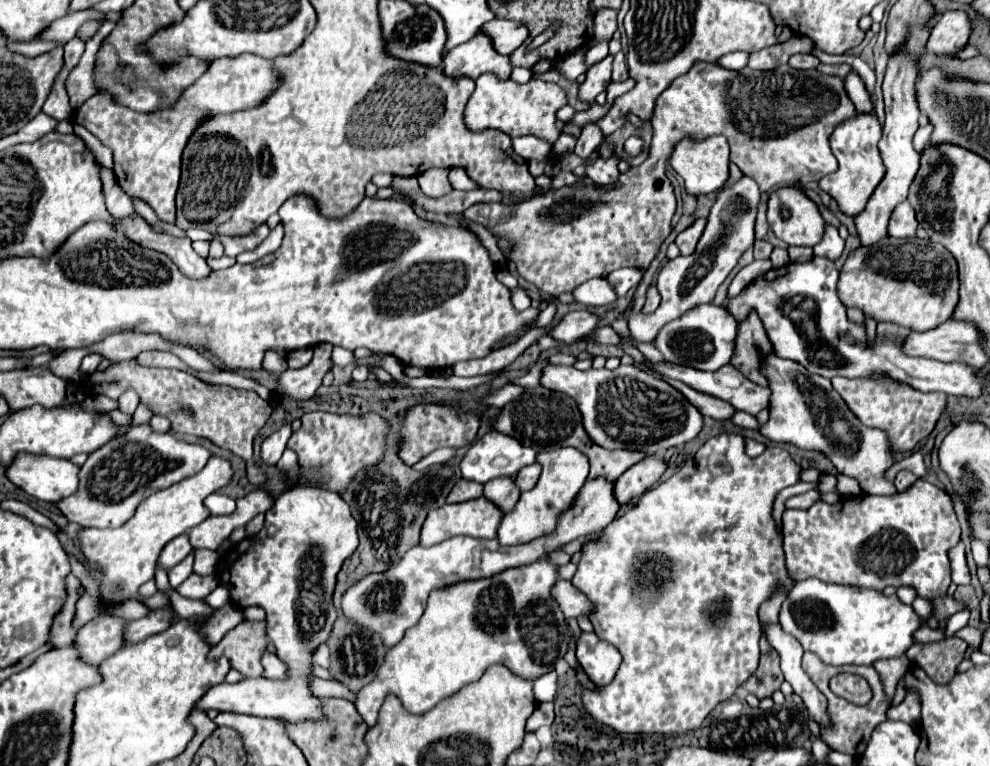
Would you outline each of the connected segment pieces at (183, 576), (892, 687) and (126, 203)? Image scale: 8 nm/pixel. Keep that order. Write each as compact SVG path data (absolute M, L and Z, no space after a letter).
M194 551L182 561L178 563L176 567L172 567L168 571L168 579L170 579L170 585L176 589L178 585L182 585L190 575L192 575L192 565L194 565Z
M894 657L888 661L876 661L874 669L878 671L882 685L884 685L884 693L888 699L894 697L896 693L896 685L898 681L904 677L904 673L910 669L910 661L906 657Z
M100 167L100 173L102 173L102 189L104 189L104 201L106 201L108 211L110 211L114 217L132 215L134 209L132 209L130 197L128 197L128 195L124 193L124 189L118 185L118 181L116 181L116 177L114 177L114 171L112 171L112 169L106 169L106 167Z

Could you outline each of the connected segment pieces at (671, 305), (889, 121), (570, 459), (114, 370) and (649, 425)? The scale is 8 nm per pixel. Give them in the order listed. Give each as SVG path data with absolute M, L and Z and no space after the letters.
M742 175L730 187L722 187L716 193L716 201L710 209L706 229L698 241L698 247L692 255L676 257L666 261L660 269L656 287L660 289L662 303L654 313L645 315L642 312L631 314L628 319L628 328L636 342L651 342L660 330L660 325L680 317L686 309L700 303L710 303L722 279L736 267L742 253L754 245L754 225L756 213L760 205L760 189L756 181L748 175Z
M902 49L896 55L890 57L886 77L884 77L884 83L882 83L884 103L886 103L886 123L884 123L884 133L882 133L882 139L880 139L880 155L882 155L882 161L886 165L886 175L882 177L880 185L876 187L872 197L868 199L864 211L858 213L856 219L854 219L862 245L872 245L872 243L880 241L882 237L886 237L888 217L890 217L892 209L906 199L912 177L916 175L916 169L920 167L920 163L918 163L920 155L916 153L914 143L912 143L914 133L920 127L918 125L920 109L918 109L916 87L914 87L918 73L902 73L900 71L902 63L906 61L906 57L900 57L900 53L902 53Z
M560 447L556 451L538 453L538 463L542 465L542 475L534 489L520 495L520 501L512 513L506 513L500 521L497 539L500 546L528 543L536 537L542 537L554 529L558 513L570 507L576 493L588 477L588 459L574 447Z
M136 361L112 363L102 373L108 381L106 385L110 399L118 399L124 391L134 389L140 397L140 403L148 405L154 415L164 415L170 419L174 433L210 439L220 449L226 449L246 461L251 484L258 486L265 483L267 475L253 459L253 441L258 429L262 429L270 417L272 407L256 391L234 389L228 385L208 385L178 369L140 367Z
M548 365L542 373L540 379L542 387L566 393L578 403L578 409L582 413L582 425L590 439L604 447L604 449L632 449L632 451L642 451L646 455L654 455L662 449L670 449L676 445L684 445L692 441L704 425L702 413L684 397L680 395L674 387L670 387L666 381L658 379L652 371L638 367L638 365L620 365L614 371L608 369L588 369L588 371L578 371L576 367L560 367L560 365Z

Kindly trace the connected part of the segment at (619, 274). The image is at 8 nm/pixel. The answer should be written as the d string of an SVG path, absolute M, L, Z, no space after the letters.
M621 268L610 273L606 279L618 297L625 296L629 289L639 284L643 271L636 268Z

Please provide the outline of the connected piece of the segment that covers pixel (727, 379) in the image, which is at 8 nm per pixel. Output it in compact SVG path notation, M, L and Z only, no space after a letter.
M648 363L648 367L652 371L658 371L666 377L672 377L672 379L678 379L678 381L684 381L686 385L692 385L692 389L700 389L704 393L712 393L714 397L720 397L724 401L728 401L734 409L744 409L746 413L752 413L752 415L758 415L762 409L768 407L770 403L770 389L768 387L760 387L752 381L748 381L738 369L734 369L732 365L722 365L718 371L698 371L698 369L692 369L692 367L684 367L684 365L672 365L672 363Z

